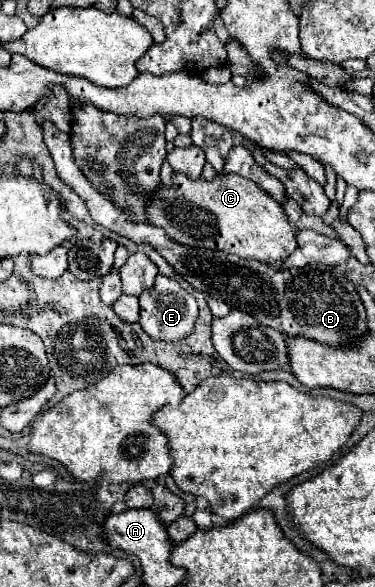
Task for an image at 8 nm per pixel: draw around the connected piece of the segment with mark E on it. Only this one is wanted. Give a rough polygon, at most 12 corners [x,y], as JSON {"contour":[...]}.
{"contour":[[158,274],[140,294],[140,326],[152,340],[194,332],[198,304]]}

